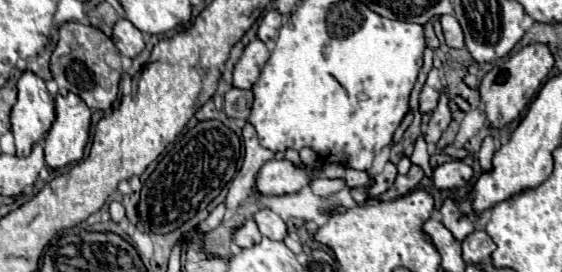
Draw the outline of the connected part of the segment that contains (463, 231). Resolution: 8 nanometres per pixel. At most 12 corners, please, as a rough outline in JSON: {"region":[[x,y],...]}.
{"region":[[454,198],[440,206],[442,224],[456,240],[464,240],[474,226],[458,210]]}

